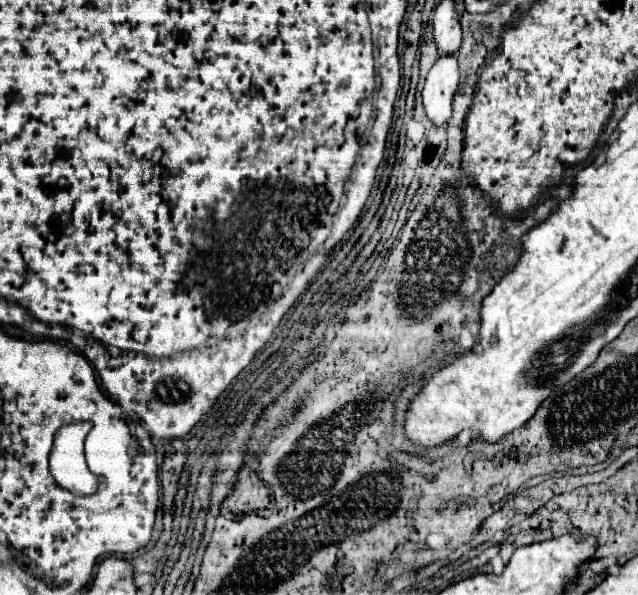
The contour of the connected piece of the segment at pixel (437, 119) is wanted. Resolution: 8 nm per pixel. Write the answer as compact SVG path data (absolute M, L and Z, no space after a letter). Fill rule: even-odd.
M438 56L428 72L422 102L426 116L434 126L442 126L452 114L452 96L458 88L458 60L454 56Z

